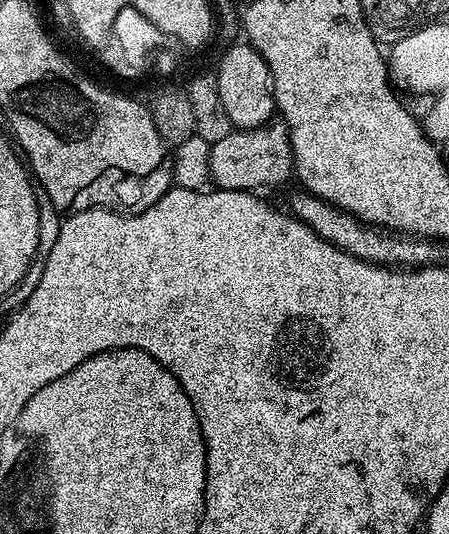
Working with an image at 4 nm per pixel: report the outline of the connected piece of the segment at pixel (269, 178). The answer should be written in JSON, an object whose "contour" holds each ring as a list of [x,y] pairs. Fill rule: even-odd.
{"contour":[[[282,121],[262,123],[248,131],[232,129],[221,141],[211,144],[210,182],[220,191],[258,192],[258,187],[279,187],[292,178],[295,169],[293,149],[287,124]]]}

